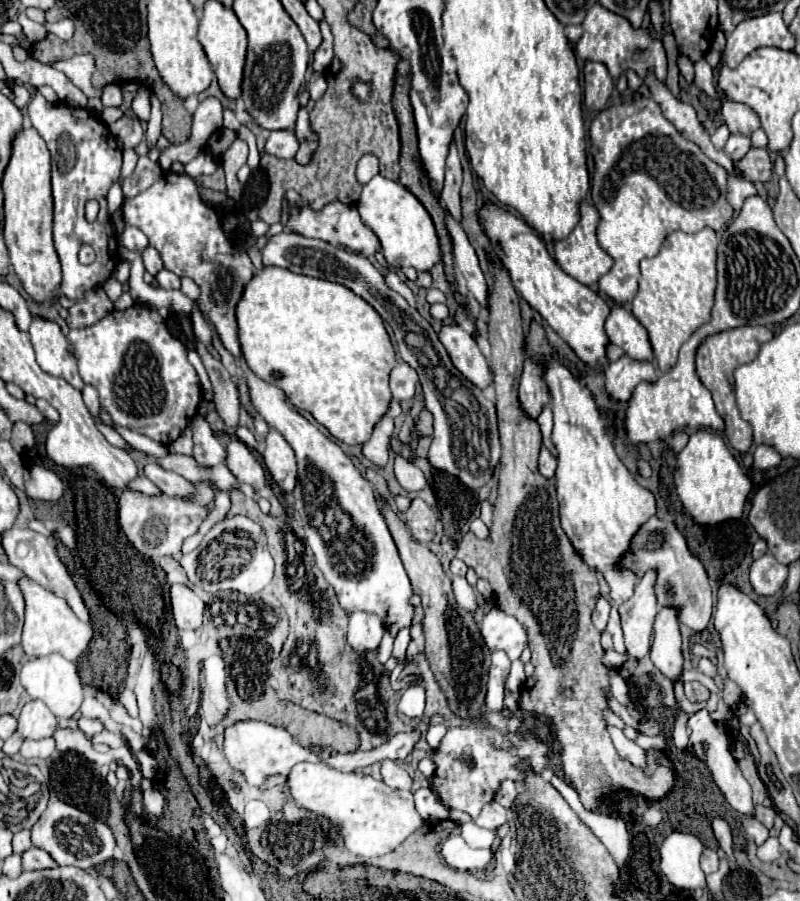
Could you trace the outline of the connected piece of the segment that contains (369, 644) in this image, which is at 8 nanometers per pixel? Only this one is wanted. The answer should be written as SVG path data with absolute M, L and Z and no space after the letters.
M352 612L350 614L350 628L348 628L348 642L358 652L376 650L382 640L382 620L376 614L368 612Z

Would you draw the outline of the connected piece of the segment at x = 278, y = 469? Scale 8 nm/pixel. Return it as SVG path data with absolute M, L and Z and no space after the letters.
M274 428L266 436L266 448L262 456L268 472L272 474L272 480L284 494L290 494L296 486L296 456L292 446Z

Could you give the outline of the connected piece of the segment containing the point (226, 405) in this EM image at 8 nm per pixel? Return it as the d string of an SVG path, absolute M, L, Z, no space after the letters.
M194 336L194 340L196 340L196 352L200 354L200 358L206 366L206 372L210 376L210 382L212 382L212 392L214 392L212 400L216 404L216 412L226 426L236 428L238 426L238 412L240 412L238 388L232 382L228 370L222 366L222 362L208 352L208 348L198 340L198 336Z

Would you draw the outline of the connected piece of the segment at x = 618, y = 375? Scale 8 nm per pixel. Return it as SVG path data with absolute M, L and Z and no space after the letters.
M624 354L620 360L610 362L606 368L606 390L616 400L630 400L640 382L656 382L658 374L652 362L634 360Z

